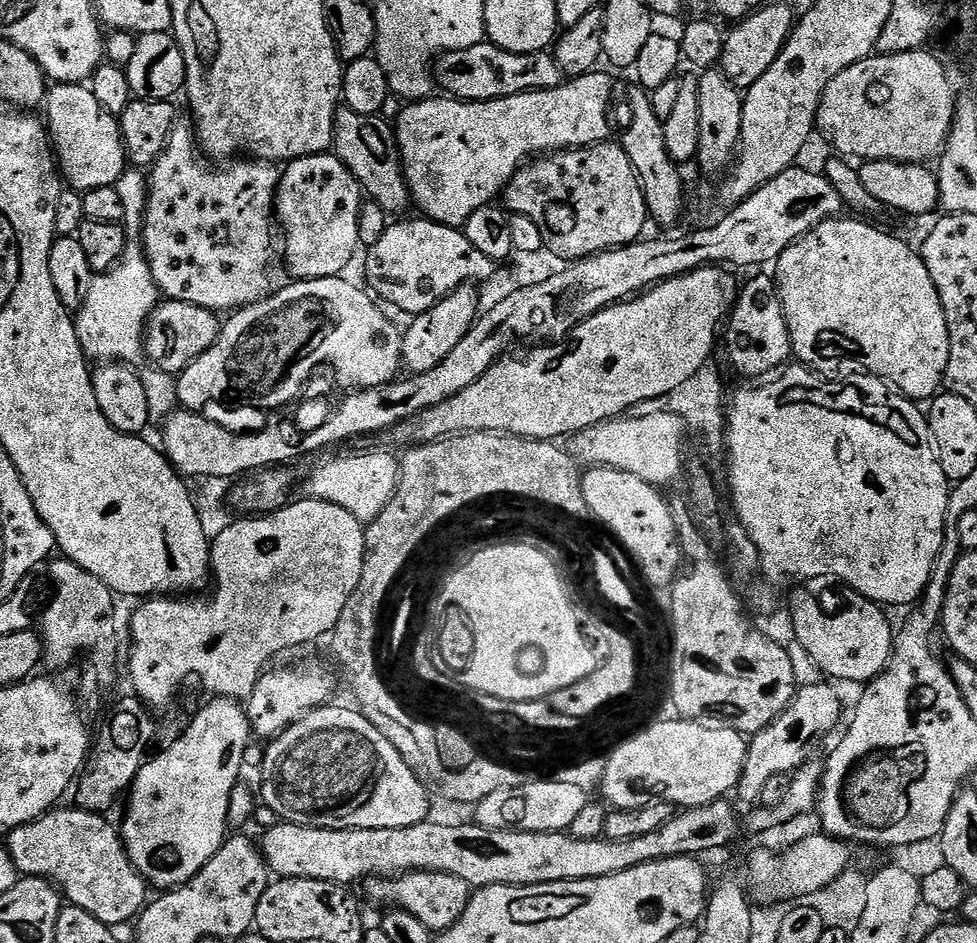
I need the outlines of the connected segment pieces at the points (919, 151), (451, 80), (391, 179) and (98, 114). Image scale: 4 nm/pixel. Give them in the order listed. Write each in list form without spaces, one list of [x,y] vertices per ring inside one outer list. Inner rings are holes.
[[[928,50],[873,54],[830,82],[820,100],[817,127],[841,157],[924,164],[944,152],[957,103],[943,62]]]
[[[491,42],[475,44],[457,52],[444,52],[434,64],[435,83],[439,87],[441,84],[449,97],[465,102],[497,100],[503,96],[536,92],[539,88],[556,88],[565,79],[564,69],[551,51],[514,54]]]
[[[342,108],[337,111],[333,129],[333,153],[354,174],[367,197],[385,213],[400,212],[409,207],[408,185],[404,180],[402,165],[397,155],[390,156],[394,144],[393,129],[376,116],[360,116]]]
[[[53,83],[46,92],[47,108],[48,120],[46,119],[46,127],[63,179],[67,183],[69,180],[72,183],[69,185],[81,194],[102,186],[115,185],[116,181],[126,171],[126,145],[120,133],[119,119],[99,104],[91,87],[84,84]]]

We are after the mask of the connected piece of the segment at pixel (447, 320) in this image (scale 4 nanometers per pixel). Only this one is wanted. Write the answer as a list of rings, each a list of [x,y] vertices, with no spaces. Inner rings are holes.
[[[467,283],[449,292],[430,311],[415,317],[404,336],[404,364],[409,368],[409,373],[429,372],[434,365],[445,360],[450,350],[454,350],[454,346],[458,346],[458,342],[462,342],[464,335],[472,329],[481,308],[477,289],[471,283]]]

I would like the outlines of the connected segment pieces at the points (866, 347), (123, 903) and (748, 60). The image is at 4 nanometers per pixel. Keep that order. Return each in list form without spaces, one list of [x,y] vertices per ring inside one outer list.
[[[833,218],[824,220],[814,230],[810,230],[802,238],[794,241],[782,255],[777,258],[774,265],[774,279],[776,288],[780,291],[782,306],[786,314],[786,322],[790,330],[790,342],[792,343],[792,355],[803,367],[810,368],[821,376],[828,378],[833,374],[836,364],[849,364],[852,368],[860,368],[861,373],[869,376],[878,376],[887,380],[897,392],[907,396],[909,400],[928,402],[941,391],[946,374],[946,366],[950,358],[950,330],[946,326],[946,314],[942,310],[942,302],[938,298],[938,290],[934,280],[930,278],[930,272],[923,262],[921,253],[911,248],[904,240],[867,224],[867,219],[844,220],[845,218]]]
[[[60,806],[46,812],[34,822],[18,826],[13,832],[8,833],[6,843],[16,868],[25,877],[40,876],[44,880],[51,880],[71,907],[94,914],[94,918],[98,918],[104,924],[117,926],[116,924],[124,924],[127,920],[135,921],[149,903],[150,884],[132,865],[117,825],[115,828],[108,818],[99,812],[83,812],[81,808],[75,806],[64,807]]]
[[[765,3],[764,7],[745,16],[743,20],[735,25],[733,32],[729,31],[724,37],[724,49],[722,58],[718,65],[721,72],[730,78],[735,88],[747,90],[774,66],[778,54],[784,49],[794,27],[794,16],[784,4]]]

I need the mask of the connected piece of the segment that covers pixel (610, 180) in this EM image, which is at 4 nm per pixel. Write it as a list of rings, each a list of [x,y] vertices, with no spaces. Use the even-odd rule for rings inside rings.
[[[616,142],[590,144],[586,148],[570,148],[563,152],[553,152],[533,159],[531,162],[525,164],[523,168],[517,170],[514,178],[508,183],[507,188],[504,189],[502,200],[505,200],[503,203],[506,205],[509,213],[525,216],[526,218],[534,218],[534,223],[538,226],[538,230],[542,230],[545,249],[547,249],[549,253],[552,251],[554,255],[561,256],[564,262],[584,260],[587,256],[593,256],[599,252],[606,252],[610,248],[620,248],[623,244],[635,244],[637,240],[645,235],[644,223],[649,223],[650,220],[648,203],[644,197],[644,188],[640,184],[640,179],[636,177],[636,171],[630,162],[630,158],[626,154],[626,150],[621,148],[619,143]]]

